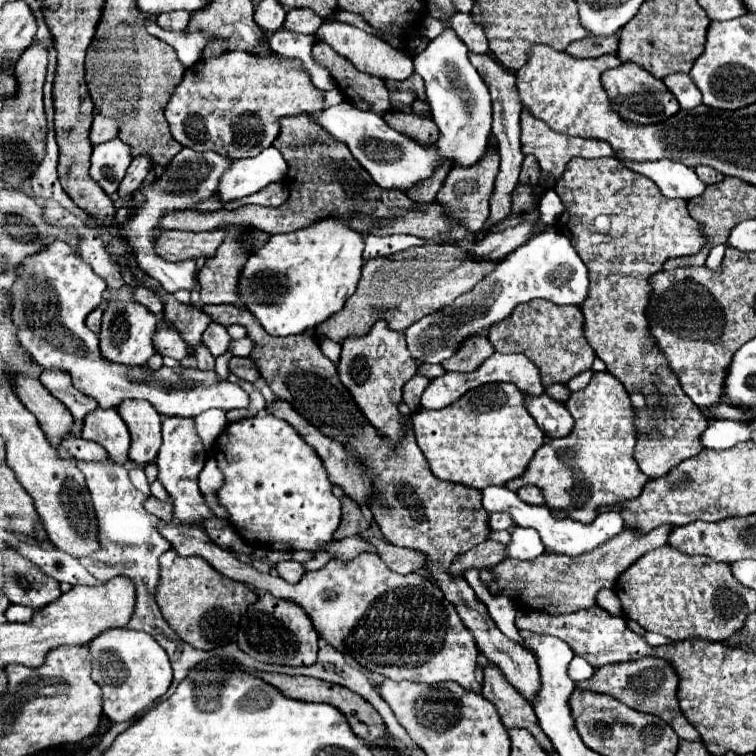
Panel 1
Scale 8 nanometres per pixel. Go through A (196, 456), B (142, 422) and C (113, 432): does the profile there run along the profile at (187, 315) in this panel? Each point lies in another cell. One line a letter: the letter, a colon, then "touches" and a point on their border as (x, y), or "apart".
A: apart
B: apart
C: apart

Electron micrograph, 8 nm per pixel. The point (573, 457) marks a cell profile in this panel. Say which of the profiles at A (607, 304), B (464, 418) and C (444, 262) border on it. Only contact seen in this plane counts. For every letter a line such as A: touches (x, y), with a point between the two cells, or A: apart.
A: touches (634, 448)
B: touches (526, 467)
C: apart

